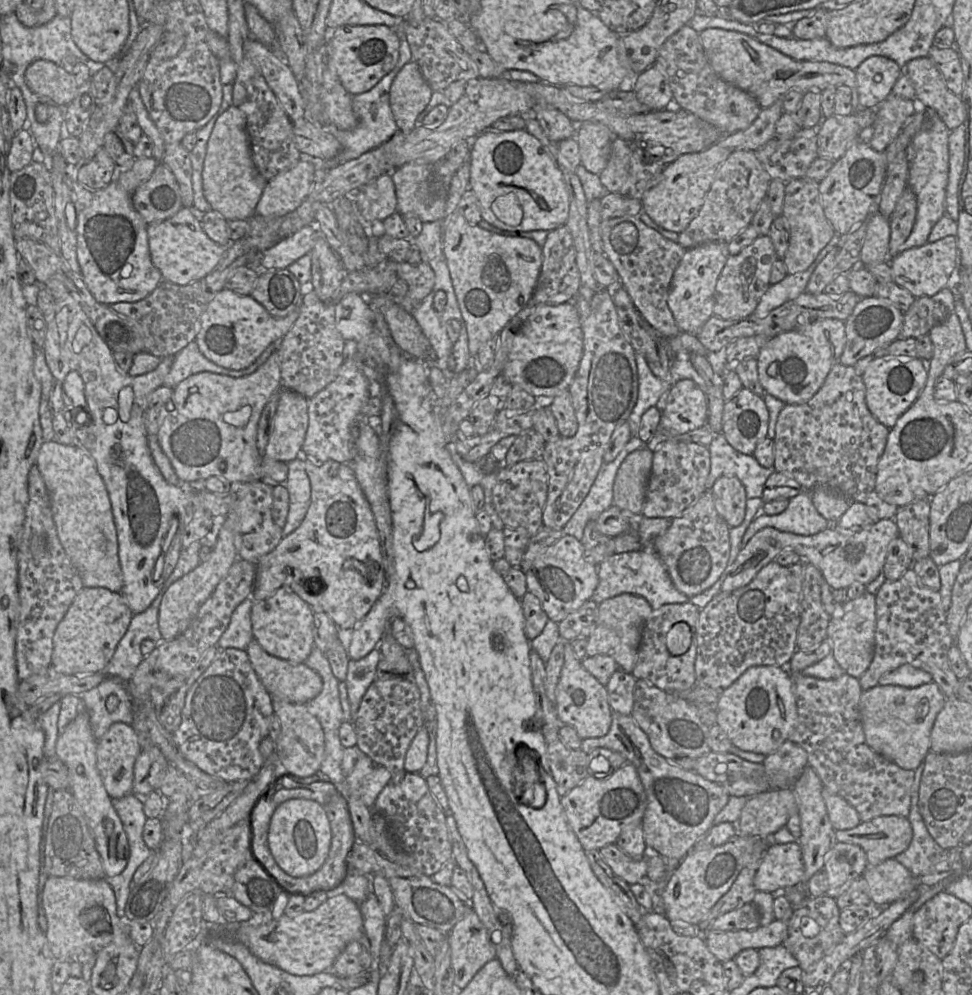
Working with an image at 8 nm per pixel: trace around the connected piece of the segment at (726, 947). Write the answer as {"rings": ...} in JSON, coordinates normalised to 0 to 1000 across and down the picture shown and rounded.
{"rings":[[[796,925],[776,935],[735,936],[720,938],[729,956],[743,968],[754,965],[769,954],[799,952],[806,949],[811,939],[810,926]]]}

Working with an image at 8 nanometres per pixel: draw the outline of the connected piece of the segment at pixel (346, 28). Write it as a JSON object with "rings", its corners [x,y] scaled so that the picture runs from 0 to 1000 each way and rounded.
{"rings":[[[353,25],[337,34],[337,67],[343,66],[358,93],[371,94],[383,89],[406,67],[410,49],[412,39],[404,28],[396,25]]]}

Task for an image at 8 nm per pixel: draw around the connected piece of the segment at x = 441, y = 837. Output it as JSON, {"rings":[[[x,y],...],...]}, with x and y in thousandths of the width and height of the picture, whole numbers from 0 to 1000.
{"rings":[[[414,774],[403,779],[388,800],[383,815],[395,823],[400,840],[408,852],[407,866],[404,867],[443,880],[465,863],[465,849],[458,817],[448,805],[438,784],[431,777]]]}

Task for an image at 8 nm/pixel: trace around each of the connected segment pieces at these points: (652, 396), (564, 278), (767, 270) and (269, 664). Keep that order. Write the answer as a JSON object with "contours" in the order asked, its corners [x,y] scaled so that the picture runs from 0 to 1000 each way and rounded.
{"contours":[[[[656,354],[653,356],[656,372],[656,402],[647,419],[649,437],[655,438],[658,432],[659,419],[679,400],[688,393],[688,385],[675,379],[666,367],[664,360]]],[[[579,226],[564,234],[563,240],[558,247],[558,267],[548,296],[542,307],[537,311],[543,311],[553,306],[578,306],[590,304],[597,288],[597,273],[593,265],[593,250],[585,229]]],[[[788,236],[781,237],[761,254],[750,257],[737,284],[734,318],[749,322],[774,317],[783,298],[793,286],[793,270],[799,260],[795,243]]],[[[262,642],[255,648],[253,656],[265,681],[280,701],[314,708],[330,695],[330,679],[313,665],[301,666],[280,659]]]]}

